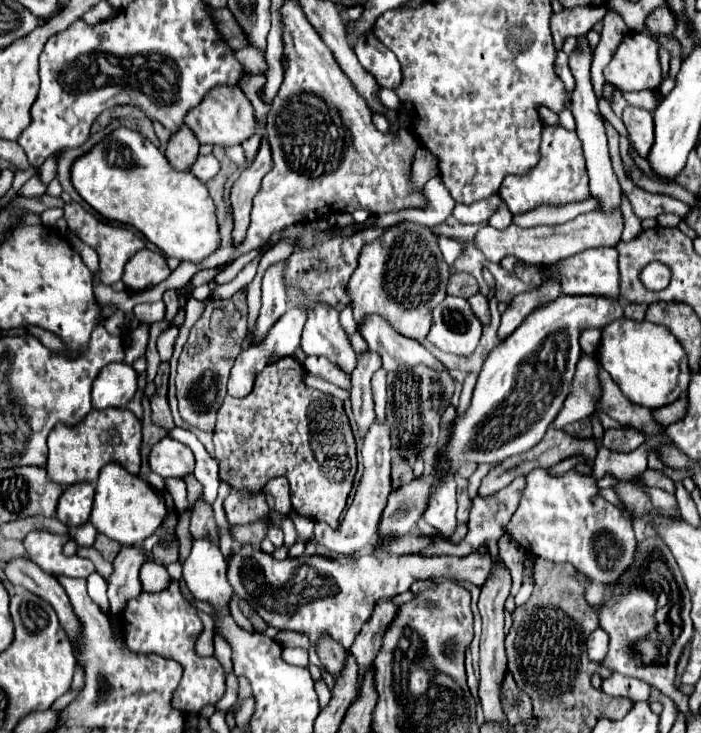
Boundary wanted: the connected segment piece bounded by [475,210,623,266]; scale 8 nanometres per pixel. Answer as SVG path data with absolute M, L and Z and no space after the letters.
M619 210L615 212L587 212L577 216L571 222L557 224L557 226L533 226L533 228L521 228L511 224L505 230L495 230L491 226L481 226L475 242L483 250L483 254L491 262L499 262L505 256L517 256L527 264L555 264L563 258L575 256L577 252L599 248L599 246L613 246L619 242L619 236L623 232L623 216Z

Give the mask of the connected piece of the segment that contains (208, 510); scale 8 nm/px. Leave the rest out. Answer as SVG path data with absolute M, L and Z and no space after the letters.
M203 496L197 498L197 502L191 508L191 534L193 534L193 538L209 536L209 540L219 542L219 528L215 524L213 506L207 504L203 500Z

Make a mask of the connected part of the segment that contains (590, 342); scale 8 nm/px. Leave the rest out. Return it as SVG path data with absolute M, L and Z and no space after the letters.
M585 330L581 336L581 348L585 354L595 354L597 352L597 344L599 344L599 330Z

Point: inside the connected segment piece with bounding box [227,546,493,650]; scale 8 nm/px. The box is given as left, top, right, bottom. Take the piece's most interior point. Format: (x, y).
(317, 596)

